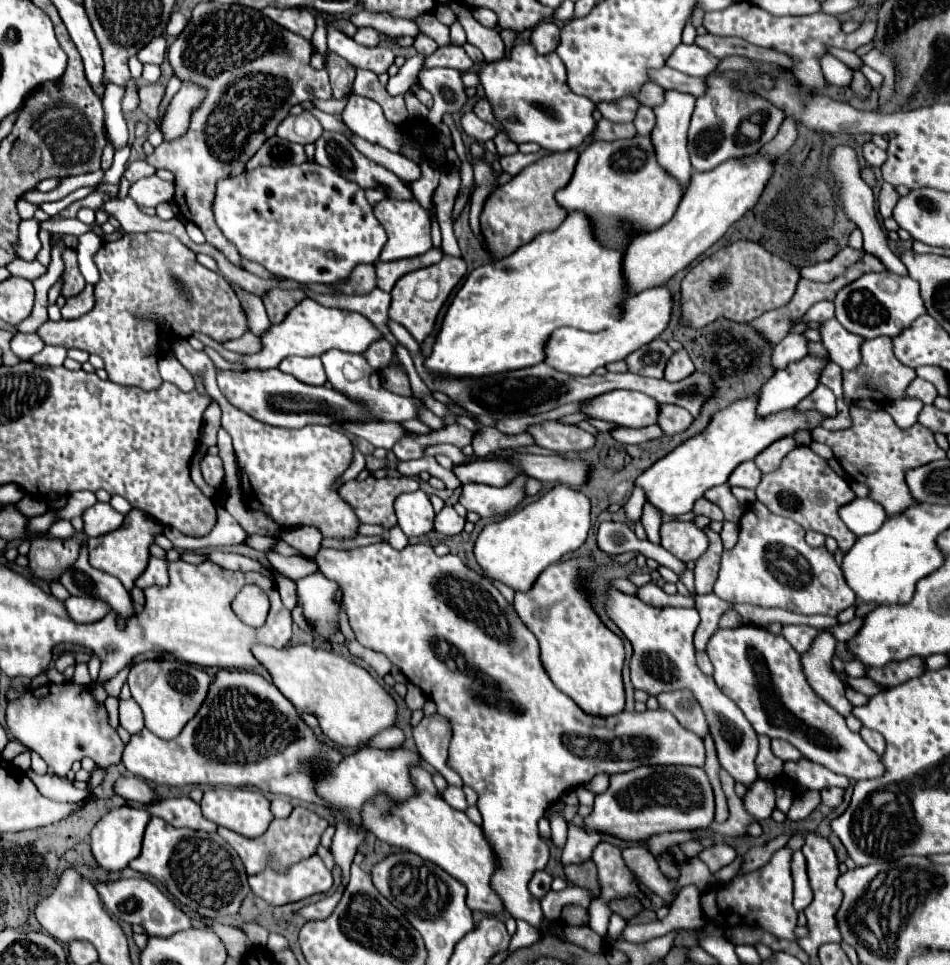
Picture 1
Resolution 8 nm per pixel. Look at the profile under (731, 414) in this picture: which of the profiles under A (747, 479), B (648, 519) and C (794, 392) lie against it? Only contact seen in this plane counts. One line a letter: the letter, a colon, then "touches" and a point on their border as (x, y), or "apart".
A: touches (737, 467)
B: touches (653, 507)
C: touches (768, 415)

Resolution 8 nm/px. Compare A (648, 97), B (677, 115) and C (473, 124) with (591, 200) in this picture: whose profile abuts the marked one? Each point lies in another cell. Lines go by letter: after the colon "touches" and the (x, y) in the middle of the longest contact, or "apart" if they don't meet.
A: apart
B: touches (662, 167)
C: apart

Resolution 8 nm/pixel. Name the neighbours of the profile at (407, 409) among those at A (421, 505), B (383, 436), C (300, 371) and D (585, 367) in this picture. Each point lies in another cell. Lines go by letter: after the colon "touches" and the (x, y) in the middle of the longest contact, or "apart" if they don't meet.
A: apart
B: touches (388, 421)
C: touches (323, 368)
D: apart

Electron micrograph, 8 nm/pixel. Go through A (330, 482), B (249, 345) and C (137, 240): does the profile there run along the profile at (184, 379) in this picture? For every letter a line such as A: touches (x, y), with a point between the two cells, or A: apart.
A: touches (184, 366)
B: apart
C: touches (158, 370)

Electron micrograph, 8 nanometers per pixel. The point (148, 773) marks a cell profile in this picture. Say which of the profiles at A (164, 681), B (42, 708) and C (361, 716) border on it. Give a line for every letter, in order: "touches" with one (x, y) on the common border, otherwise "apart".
A: touches (186, 722)
B: touches (121, 753)
C: touches (282, 694)

